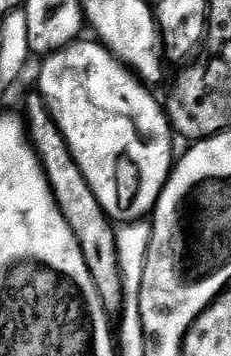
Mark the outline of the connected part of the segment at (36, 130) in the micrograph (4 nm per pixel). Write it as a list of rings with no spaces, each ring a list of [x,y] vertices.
[[[32,93],[27,99],[25,126],[27,137],[43,166],[47,184],[51,186],[55,204],[61,209],[61,217],[69,221],[69,229],[73,229],[73,237],[77,237],[77,245],[81,245],[85,265],[89,265],[89,277],[93,277],[93,285],[101,297],[101,305],[106,309],[108,316],[118,316],[122,309],[123,297],[116,228],[111,228],[112,220],[105,213],[101,201],[97,201],[97,193],[89,189],[89,181],[85,181],[85,173],[81,173],[61,129],[55,124],[55,118],[51,116],[47,102],[38,93]]]

